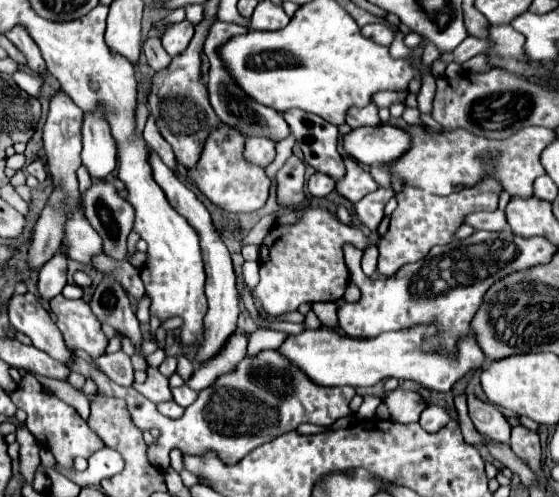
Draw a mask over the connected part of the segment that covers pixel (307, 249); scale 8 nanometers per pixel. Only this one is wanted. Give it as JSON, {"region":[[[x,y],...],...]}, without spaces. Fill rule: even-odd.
{"region":[[[294,155],[278,173],[278,203],[302,209],[302,217],[294,225],[272,227],[264,239],[260,247],[260,281],[254,287],[254,297],[272,317],[296,311],[302,303],[340,299],[348,285],[348,269],[344,263],[342,245],[354,243],[364,251],[368,247],[364,233],[356,227],[340,223],[326,209],[304,203],[304,163]]]}

